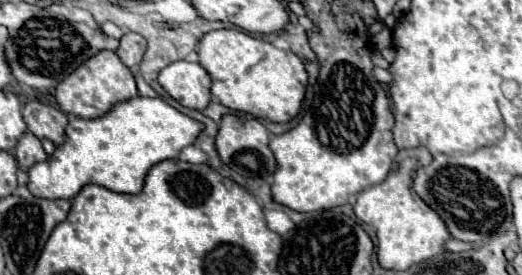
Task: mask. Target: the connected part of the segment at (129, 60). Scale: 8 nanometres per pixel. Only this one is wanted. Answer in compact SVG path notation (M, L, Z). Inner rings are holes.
M125 33L121 39L119 39L119 47L117 47L117 55L119 59L129 67L129 69L135 69L139 65L139 61L143 59L143 53L147 49L147 41L137 35L137 33Z

